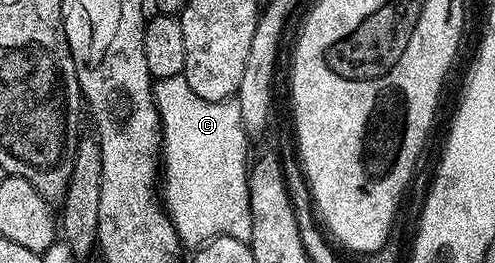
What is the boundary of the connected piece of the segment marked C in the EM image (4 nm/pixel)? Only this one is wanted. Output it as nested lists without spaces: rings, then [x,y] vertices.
[[[185,77],[154,81],[154,102],[162,120],[160,161],[164,166],[164,208],[183,246],[201,247],[213,237],[231,237],[249,242],[252,235],[250,178],[246,140],[236,99],[200,99]]]

